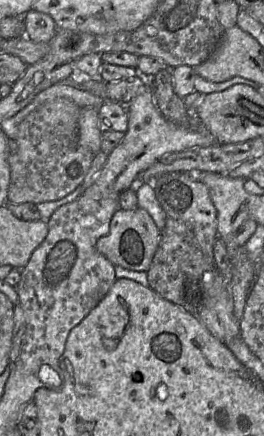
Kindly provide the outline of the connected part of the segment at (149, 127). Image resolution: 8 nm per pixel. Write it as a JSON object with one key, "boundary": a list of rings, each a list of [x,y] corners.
{"boundary":[[[149,81],[125,107],[128,113],[127,131],[119,145],[109,154],[97,180],[84,191],[83,197],[100,200],[113,194],[120,194],[135,186],[139,175],[163,155],[217,143],[215,137],[202,127],[180,127],[166,120],[154,101]]]}

